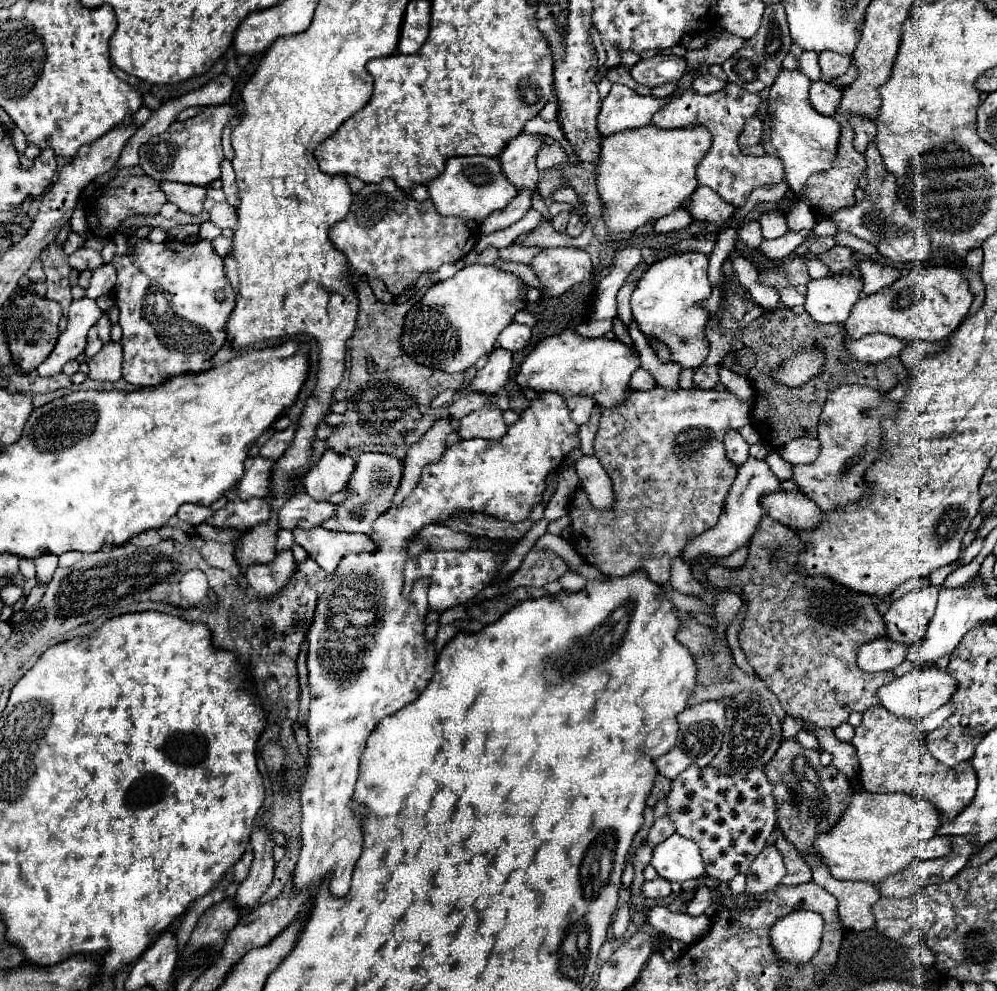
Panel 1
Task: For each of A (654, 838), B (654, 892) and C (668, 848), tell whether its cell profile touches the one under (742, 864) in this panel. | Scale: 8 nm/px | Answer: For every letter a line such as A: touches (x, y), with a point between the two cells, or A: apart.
A: touches (670, 821)
B: apart
C: touches (697, 849)

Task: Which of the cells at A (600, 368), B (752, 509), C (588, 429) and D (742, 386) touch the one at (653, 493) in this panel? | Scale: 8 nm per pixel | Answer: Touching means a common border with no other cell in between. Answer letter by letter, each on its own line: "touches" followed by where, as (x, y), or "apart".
A: touches (616, 406)
B: touches (718, 517)
C: touches (597, 430)
D: touches (738, 396)

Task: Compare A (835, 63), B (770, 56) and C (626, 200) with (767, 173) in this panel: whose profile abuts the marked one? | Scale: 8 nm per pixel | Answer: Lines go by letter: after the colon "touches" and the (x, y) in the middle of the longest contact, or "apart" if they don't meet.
A: apart
B: touches (742, 88)
C: touches (691, 126)

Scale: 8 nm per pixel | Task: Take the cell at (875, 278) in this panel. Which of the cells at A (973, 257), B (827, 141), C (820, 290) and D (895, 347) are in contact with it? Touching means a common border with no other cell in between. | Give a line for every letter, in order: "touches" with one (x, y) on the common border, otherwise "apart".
A: apart
B: apart
C: touches (863, 285)
D: apart

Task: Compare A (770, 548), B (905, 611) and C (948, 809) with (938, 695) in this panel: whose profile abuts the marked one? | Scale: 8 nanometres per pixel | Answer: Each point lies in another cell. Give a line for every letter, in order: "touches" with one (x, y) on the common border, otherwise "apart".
A: touches (879, 690)
B: apart
C: touches (898, 716)

